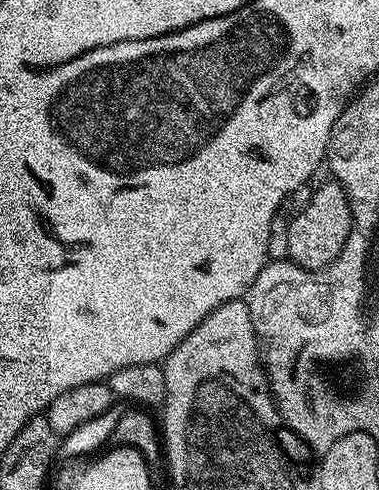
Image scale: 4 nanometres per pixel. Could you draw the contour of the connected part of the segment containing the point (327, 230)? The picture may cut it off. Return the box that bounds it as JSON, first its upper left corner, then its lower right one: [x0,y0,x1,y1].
[289,182,354,271]

